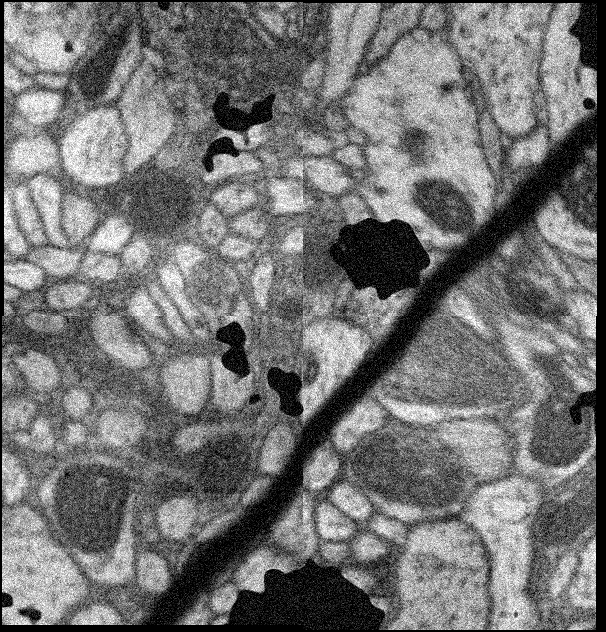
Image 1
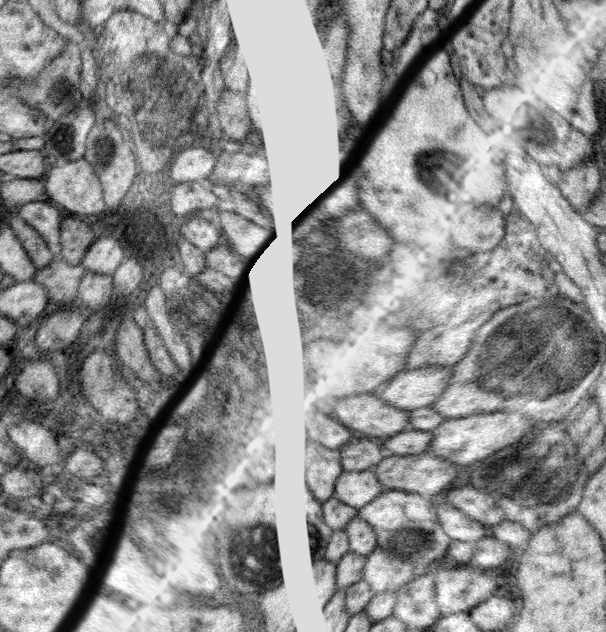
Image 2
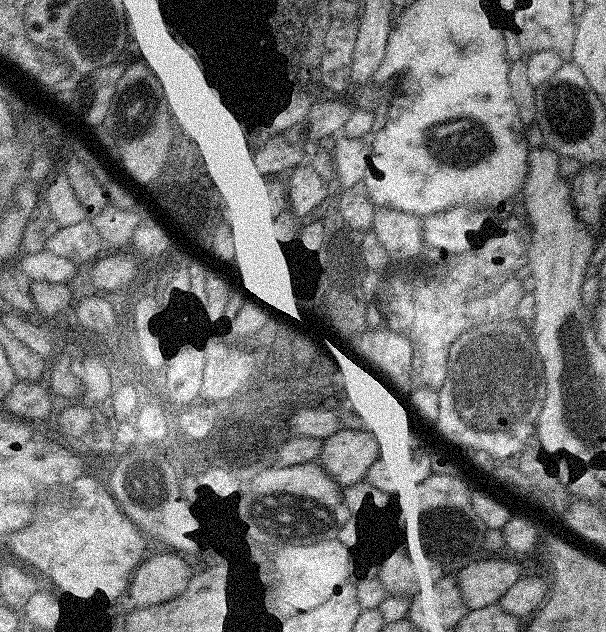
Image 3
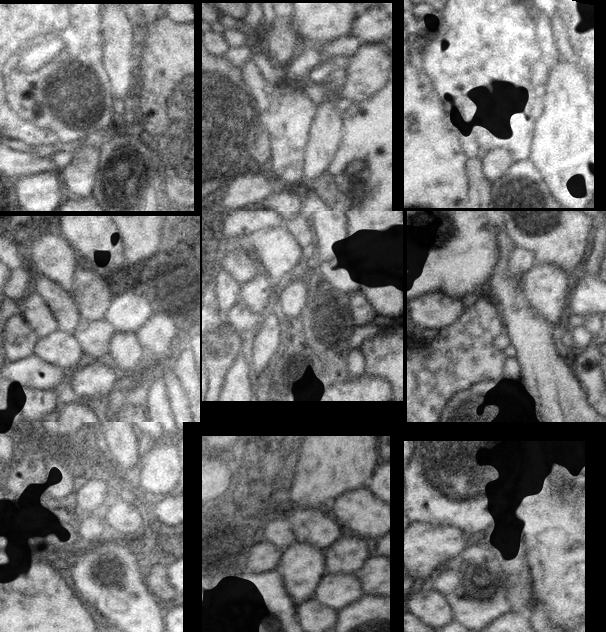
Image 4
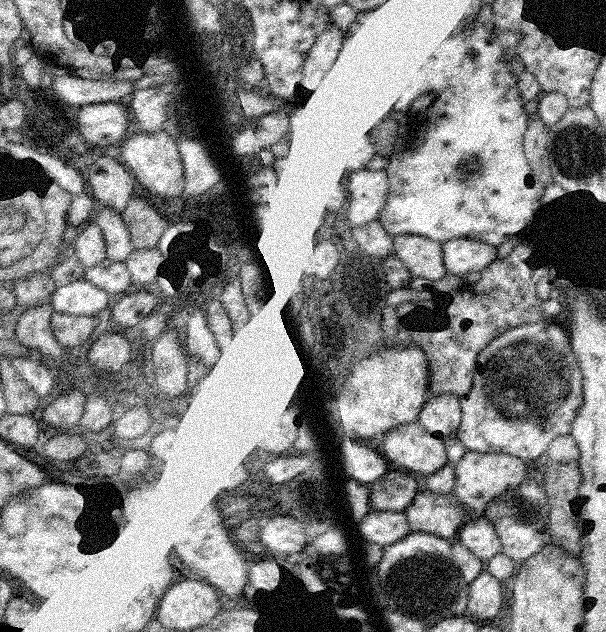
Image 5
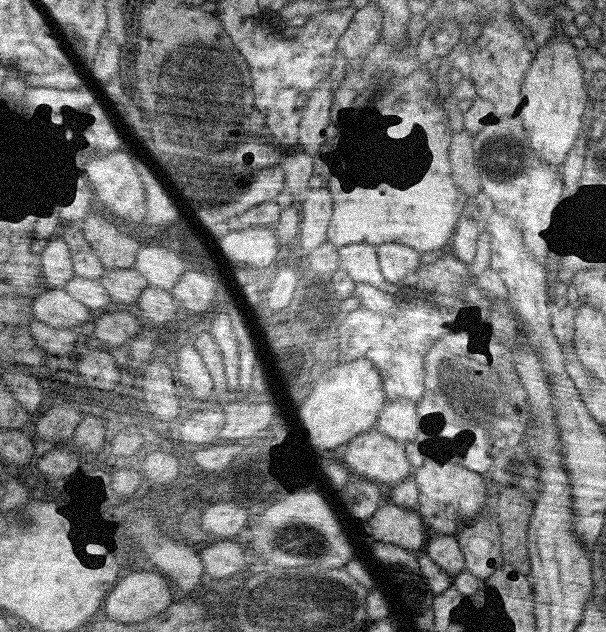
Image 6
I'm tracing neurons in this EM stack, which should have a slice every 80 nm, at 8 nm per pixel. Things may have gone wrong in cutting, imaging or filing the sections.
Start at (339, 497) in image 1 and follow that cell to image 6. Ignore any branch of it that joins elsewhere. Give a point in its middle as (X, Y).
(446, 551)

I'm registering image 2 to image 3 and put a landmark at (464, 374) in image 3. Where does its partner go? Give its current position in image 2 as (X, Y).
(501, 346)

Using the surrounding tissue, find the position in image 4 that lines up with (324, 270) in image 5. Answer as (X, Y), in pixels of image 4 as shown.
(296, 311)

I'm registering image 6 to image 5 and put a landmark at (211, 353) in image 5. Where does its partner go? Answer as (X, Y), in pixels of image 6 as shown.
(201, 379)

